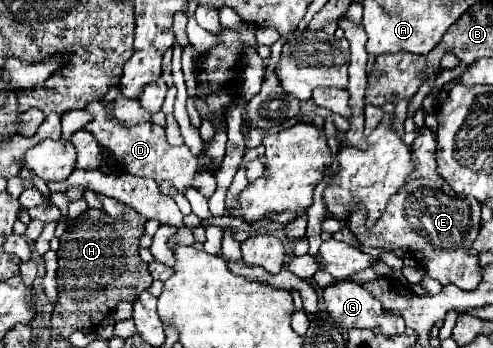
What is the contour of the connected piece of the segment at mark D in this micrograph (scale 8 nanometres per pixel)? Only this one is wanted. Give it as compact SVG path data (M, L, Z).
M97 100L93 104L87 104L85 108L87 112L91 112L95 116L93 122L89 122L85 128L97 138L97 142L111 150L111 154L115 156L117 164L129 172L129 174L135 174L135 176L147 176L147 178L153 178L155 182L161 182L161 180L169 180L179 192L185 192L187 186L191 186L191 180L197 172L197 166L199 164L205 164L209 166L211 164L211 158L205 156L205 152L197 158L189 152L187 146L169 146L167 138L165 138L165 130L151 124L151 122L145 122L141 126L121 126L115 118L113 120L107 120L107 112L105 112L105 102L103 100Z

